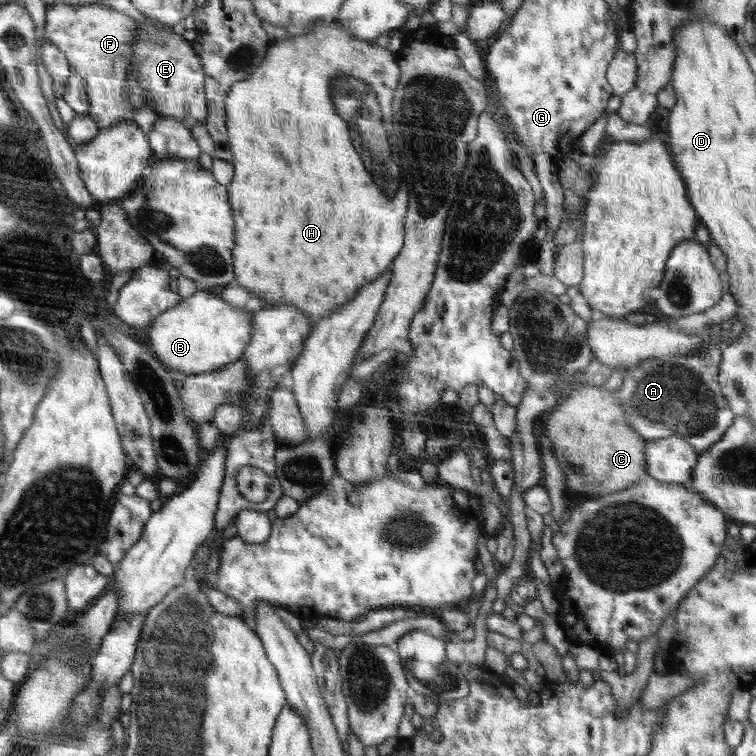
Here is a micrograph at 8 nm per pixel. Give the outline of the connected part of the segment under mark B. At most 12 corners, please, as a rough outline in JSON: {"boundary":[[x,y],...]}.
{"boundary":[[196,291],[141,331],[192,375],[242,360],[250,312]]}

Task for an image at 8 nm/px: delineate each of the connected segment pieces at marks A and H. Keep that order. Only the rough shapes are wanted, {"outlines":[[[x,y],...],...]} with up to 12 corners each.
{"outlines":[[[720,347],[653,356],[612,394],[645,442],[697,455],[735,420]],[[336,18],[225,98],[234,284],[313,321],[404,244],[394,53]]]}

